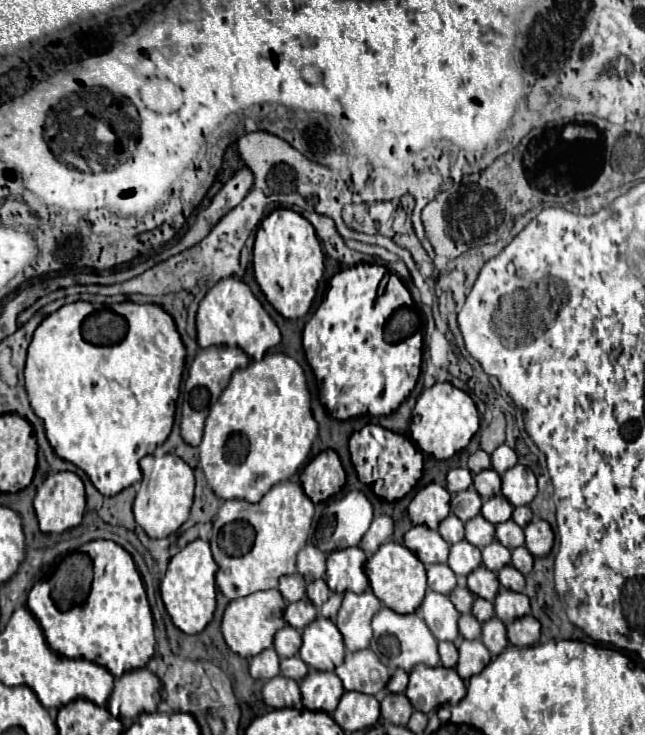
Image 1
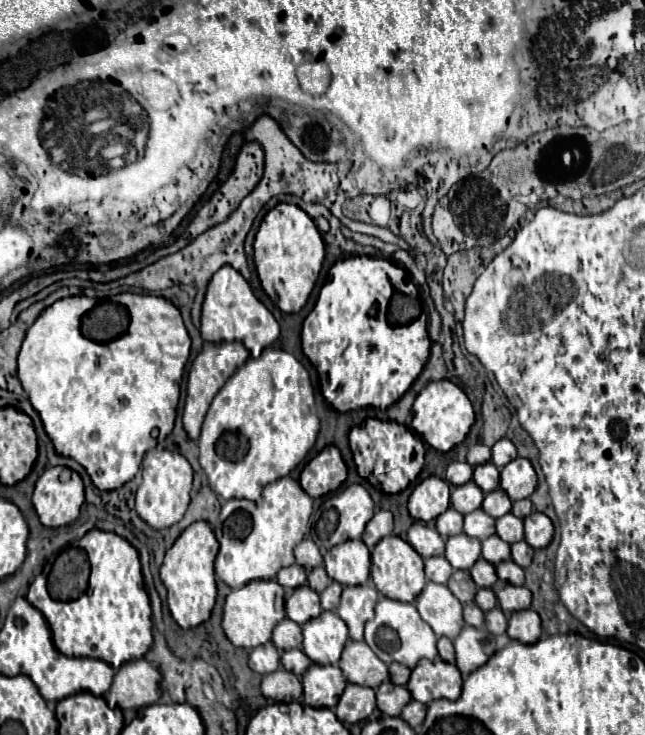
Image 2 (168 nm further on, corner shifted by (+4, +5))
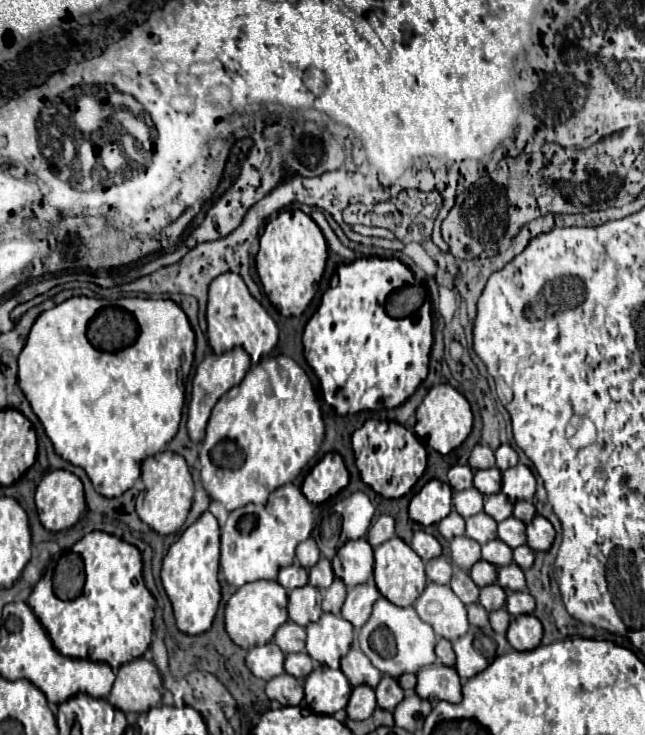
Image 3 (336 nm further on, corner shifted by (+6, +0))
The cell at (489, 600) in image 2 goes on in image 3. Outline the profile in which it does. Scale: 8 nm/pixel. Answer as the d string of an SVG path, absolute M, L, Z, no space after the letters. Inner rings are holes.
M491 584L491 586L485 586L481 588L481 594L479 594L479 604L487 610L487 612L493 612L493 610L501 610L505 606L505 590L497 584Z

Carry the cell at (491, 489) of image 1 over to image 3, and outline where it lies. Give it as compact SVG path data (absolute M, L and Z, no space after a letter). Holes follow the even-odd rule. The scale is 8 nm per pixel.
M487 468L487 470L477 470L475 478L473 478L475 488L489 496L489 494L497 494L501 490L501 472L497 468Z

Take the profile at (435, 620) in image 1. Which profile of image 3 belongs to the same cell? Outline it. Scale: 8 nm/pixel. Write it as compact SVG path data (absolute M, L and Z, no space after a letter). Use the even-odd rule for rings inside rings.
M429 582L413 608L419 618L433 626L435 634L445 640L455 640L469 630L465 604L453 594L449 586Z

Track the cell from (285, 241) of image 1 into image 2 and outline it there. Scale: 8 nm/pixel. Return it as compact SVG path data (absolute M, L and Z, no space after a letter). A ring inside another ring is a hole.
M279 203L265 215L257 231L253 249L257 275L261 279L265 293L275 301L275 305L281 311L301 311L301 307L307 303L313 291L325 257L325 243L313 219L297 205Z

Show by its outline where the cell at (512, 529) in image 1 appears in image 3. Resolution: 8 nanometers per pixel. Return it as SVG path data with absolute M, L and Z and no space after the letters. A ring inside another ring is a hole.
M507 518L499 524L499 530L497 530L497 536L499 540L503 540L507 546L511 548L517 548L517 546L523 546L525 544L525 524L517 518Z

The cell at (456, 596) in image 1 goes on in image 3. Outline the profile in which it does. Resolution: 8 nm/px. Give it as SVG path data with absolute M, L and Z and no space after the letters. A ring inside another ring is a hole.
M459 570L459 572L453 574L449 586L451 586L451 590L457 594L457 598L459 598L463 604L473 604L473 602L477 602L477 598L479 598L479 586L477 586L477 584L471 580L471 576L469 576L467 572L463 572L463 570Z

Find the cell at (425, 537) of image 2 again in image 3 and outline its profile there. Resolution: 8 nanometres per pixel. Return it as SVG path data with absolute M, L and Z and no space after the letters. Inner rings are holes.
M417 530L417 532L413 534L411 548L419 554L419 558L421 558L423 562L429 562L431 558L441 556L441 544L437 542L435 536L427 534L425 530Z

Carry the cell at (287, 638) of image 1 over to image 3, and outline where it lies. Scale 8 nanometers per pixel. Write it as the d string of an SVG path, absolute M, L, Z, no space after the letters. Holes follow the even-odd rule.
M285 622L273 636L273 642L281 648L283 654L303 652L305 650L305 628L295 622Z

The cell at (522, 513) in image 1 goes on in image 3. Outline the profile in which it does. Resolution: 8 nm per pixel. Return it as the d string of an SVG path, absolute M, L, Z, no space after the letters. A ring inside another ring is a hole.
M517 502L517 504L513 506L513 516L519 518L521 522L529 524L529 522L533 520L533 516L535 516L535 508L533 508L531 502Z

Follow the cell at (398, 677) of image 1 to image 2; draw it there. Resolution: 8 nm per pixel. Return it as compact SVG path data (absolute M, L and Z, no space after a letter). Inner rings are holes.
M391 663L389 665L389 673L391 673L391 681L395 681L395 685L407 685L411 669L401 665L401 663Z

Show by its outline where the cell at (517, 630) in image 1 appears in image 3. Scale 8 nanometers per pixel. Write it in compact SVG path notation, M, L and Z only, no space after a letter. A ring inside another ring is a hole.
M533 614L515 616L507 630L507 640L515 650L533 650L541 644L543 626Z

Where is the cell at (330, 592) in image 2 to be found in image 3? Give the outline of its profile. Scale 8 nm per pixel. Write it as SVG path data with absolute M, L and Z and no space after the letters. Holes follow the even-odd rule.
M335 578L333 584L323 590L323 612L339 614L345 602L345 594L347 594L347 586L339 578Z

